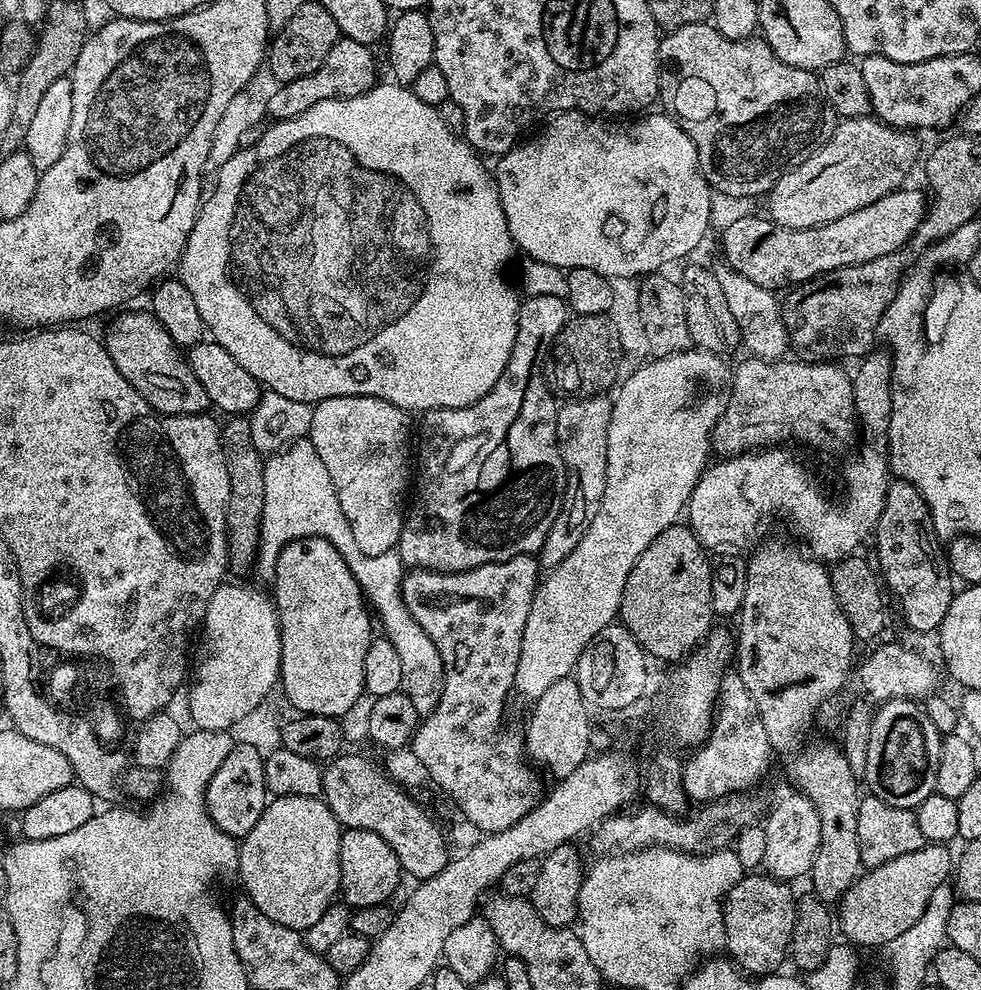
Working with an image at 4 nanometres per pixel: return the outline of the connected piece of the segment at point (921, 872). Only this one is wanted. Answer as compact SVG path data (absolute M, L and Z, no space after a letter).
M925 843L910 854L898 854L882 866L865 871L838 902L836 920L847 941L862 946L888 945L914 926L934 890L945 883L954 870L954 852L942 844Z

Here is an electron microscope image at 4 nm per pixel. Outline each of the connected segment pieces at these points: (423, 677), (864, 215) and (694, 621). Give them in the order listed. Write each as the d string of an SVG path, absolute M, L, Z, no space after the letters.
M298 440L287 448L271 453L264 461L264 477L266 502L262 506L259 559L268 564L259 565L261 578L271 581L275 577L278 554L295 540L307 536L321 536L332 543L338 554L342 554L346 566L350 566L350 572L354 574L360 589L370 601L379 627L380 624L384 627L383 635L394 646L394 650L398 650L398 658L402 661L400 691L406 694L406 698L410 698L410 702L414 702L414 710L420 717L431 714L444 693L444 655L428 637L426 630L422 630L414 614L410 614L404 601L402 586L406 569L399 551L393 550L373 556L362 554L362 549L354 542L350 522L346 522L346 514L342 514L334 482L330 482L330 473L326 471L322 458L318 458L318 450L314 450L311 440Z
M901 186L878 198L878 202L854 210L854 214L813 228L787 228L764 214L740 216L724 228L724 237L720 240L724 247L723 263L750 278L750 282L758 282L769 294L776 294L779 288L791 290L824 272L874 262L874 258L899 252L911 241L930 207L929 197L923 191L908 187Z
M677 522L670 525L634 562L634 570L630 570L630 578L626 578L626 586L622 590L620 603L619 623L628 628L633 638L649 657L657 656L660 660L683 661L692 655L708 638L708 633L713 631L714 613L712 610L712 581L713 561L708 560L709 549L699 540L687 523Z

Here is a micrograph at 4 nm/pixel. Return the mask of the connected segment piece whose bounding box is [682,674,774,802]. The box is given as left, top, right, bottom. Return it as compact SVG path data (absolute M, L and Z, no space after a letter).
M738 674L725 675L720 684L720 699L716 705L712 728L708 731L708 737L693 752L696 753L682 764L689 801L713 802L736 793L747 793L763 778L764 771L768 768L768 759L773 759L774 756L772 743L768 741L766 726L762 726L758 706L754 706L754 698L750 698L750 690L746 690Z

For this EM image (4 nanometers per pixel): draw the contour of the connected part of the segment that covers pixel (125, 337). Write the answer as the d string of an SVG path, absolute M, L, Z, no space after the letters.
M151 311L124 312L121 316L113 315L108 329L102 335L104 348L114 358L114 366L118 366L118 374L150 402L154 410L167 416L185 416L186 414L207 413L210 405L206 390L202 390L202 382L194 378L194 370L190 370L185 353L176 344L170 334L153 316Z

